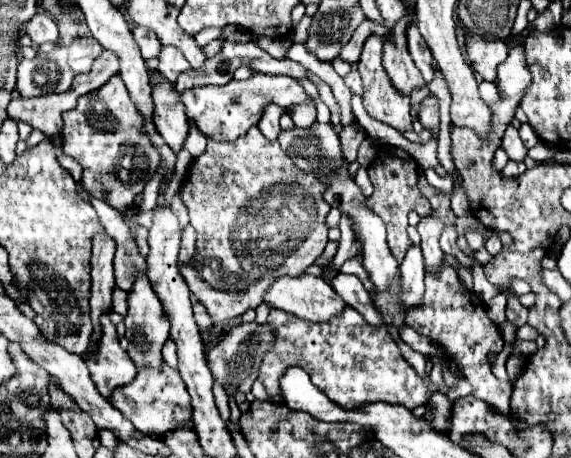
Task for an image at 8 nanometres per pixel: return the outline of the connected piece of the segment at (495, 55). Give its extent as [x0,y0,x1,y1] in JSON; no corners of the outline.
[465,32,507,82]

